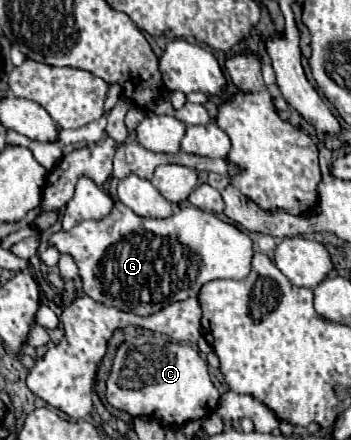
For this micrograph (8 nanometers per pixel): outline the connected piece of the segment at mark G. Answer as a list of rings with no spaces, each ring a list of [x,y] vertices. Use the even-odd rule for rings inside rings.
[[[116,202],[112,214],[100,222],[86,220],[74,226],[74,230],[70,230],[68,234],[58,232],[50,236],[50,244],[56,246],[60,252],[68,252],[74,258],[84,284],[84,294],[106,306],[134,310],[136,314],[154,314],[170,302],[196,296],[200,288],[210,280],[246,278],[250,274],[254,254],[250,236],[234,224],[220,220],[212,212],[188,206],[176,210],[176,214],[170,218],[142,218],[126,208],[122,202]]]

